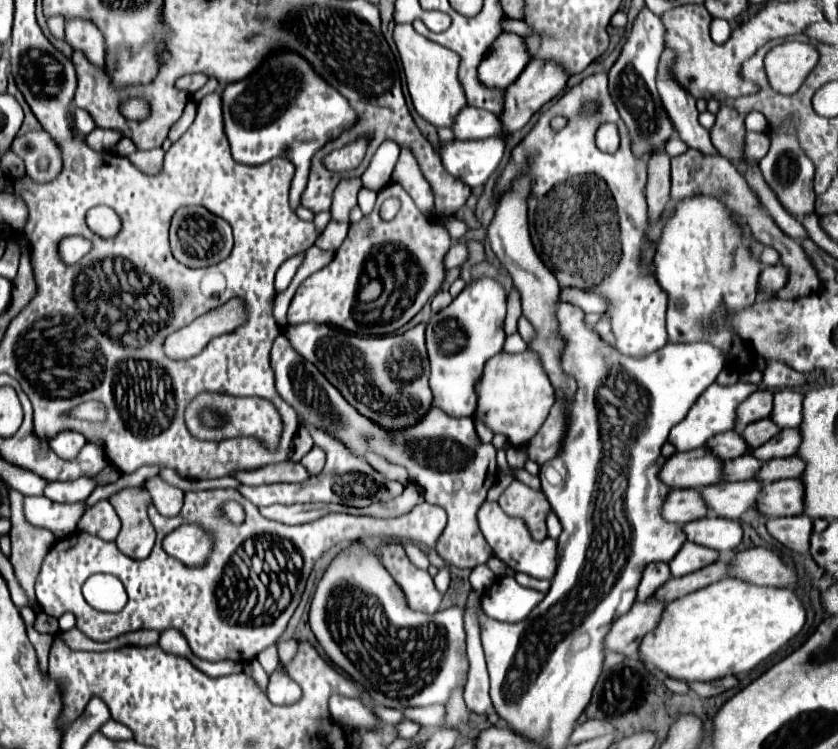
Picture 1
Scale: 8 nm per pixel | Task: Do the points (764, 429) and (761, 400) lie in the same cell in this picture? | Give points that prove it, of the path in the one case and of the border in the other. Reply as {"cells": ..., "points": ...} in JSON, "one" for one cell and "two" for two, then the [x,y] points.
{"cells":"two","points":[[741,432],[750,423],[754,423],[754,421],[759,421],[760,419],[769,418]]}

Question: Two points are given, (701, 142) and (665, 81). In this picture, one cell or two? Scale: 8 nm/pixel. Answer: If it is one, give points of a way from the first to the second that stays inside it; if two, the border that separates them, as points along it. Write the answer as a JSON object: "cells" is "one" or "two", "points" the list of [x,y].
{"cells":"one","points":[[696,142],[678,116]]}

